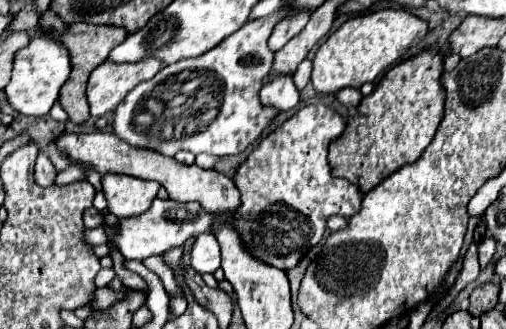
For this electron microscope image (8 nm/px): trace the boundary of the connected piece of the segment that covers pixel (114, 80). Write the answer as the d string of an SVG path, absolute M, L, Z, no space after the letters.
M145 58L139 62L117 64L113 60L105 60L99 64L87 84L87 100L91 106L91 116L99 118L117 108L117 104L143 80L151 80L163 62L157 58Z

